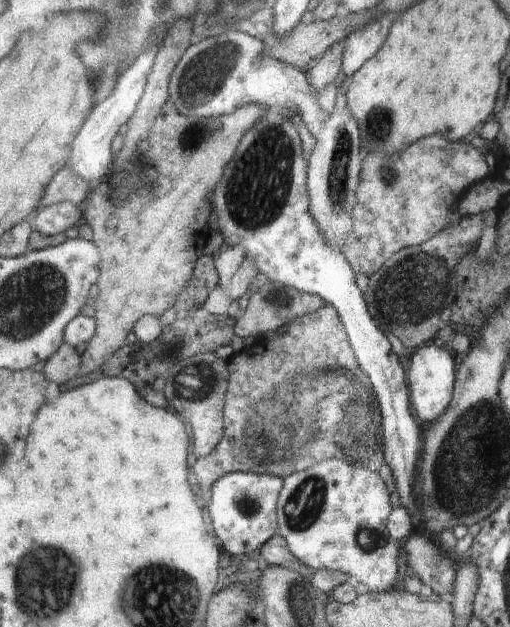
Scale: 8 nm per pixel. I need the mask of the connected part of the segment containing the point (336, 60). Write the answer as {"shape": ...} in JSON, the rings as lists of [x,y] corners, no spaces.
{"shape":[[[343,36],[338,43],[333,43],[320,58],[305,69],[315,94],[318,95],[327,83],[335,80],[342,70],[346,40],[347,36]]]}

